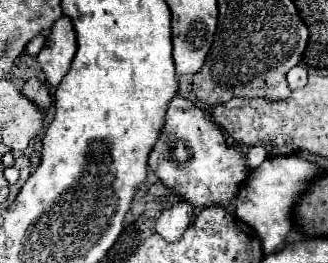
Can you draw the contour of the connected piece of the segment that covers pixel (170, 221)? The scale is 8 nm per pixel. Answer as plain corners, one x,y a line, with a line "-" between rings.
179,202
177,206
161,212
161,216
155,222
155,232
169,242
179,240
181,232
185,232
193,218
193,210
195,208
189,202

